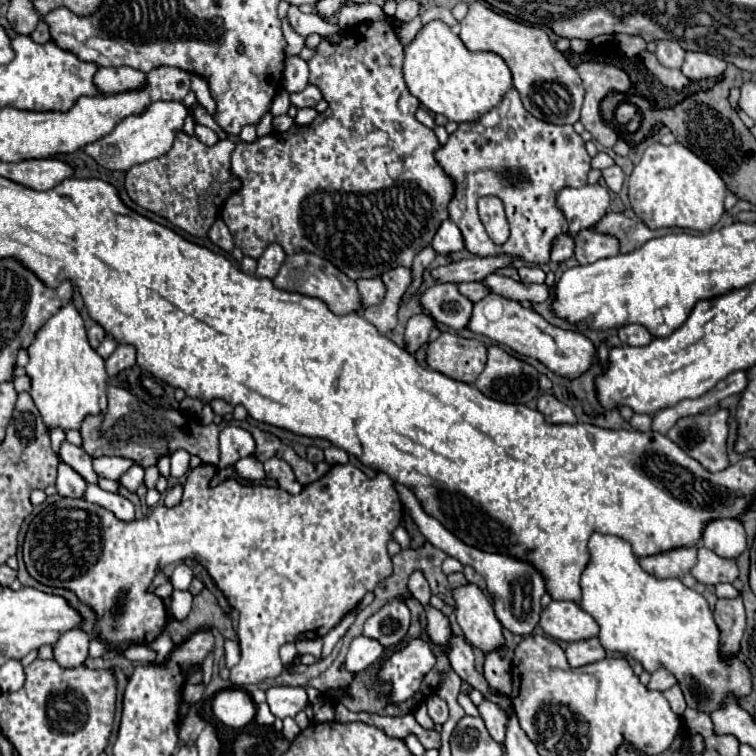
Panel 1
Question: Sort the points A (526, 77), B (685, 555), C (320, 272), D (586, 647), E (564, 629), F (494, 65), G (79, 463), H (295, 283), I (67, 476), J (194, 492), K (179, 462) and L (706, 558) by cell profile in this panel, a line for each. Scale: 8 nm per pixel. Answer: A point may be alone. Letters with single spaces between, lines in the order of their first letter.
A
B
C H
D
E
F
G
I
J
K
L

